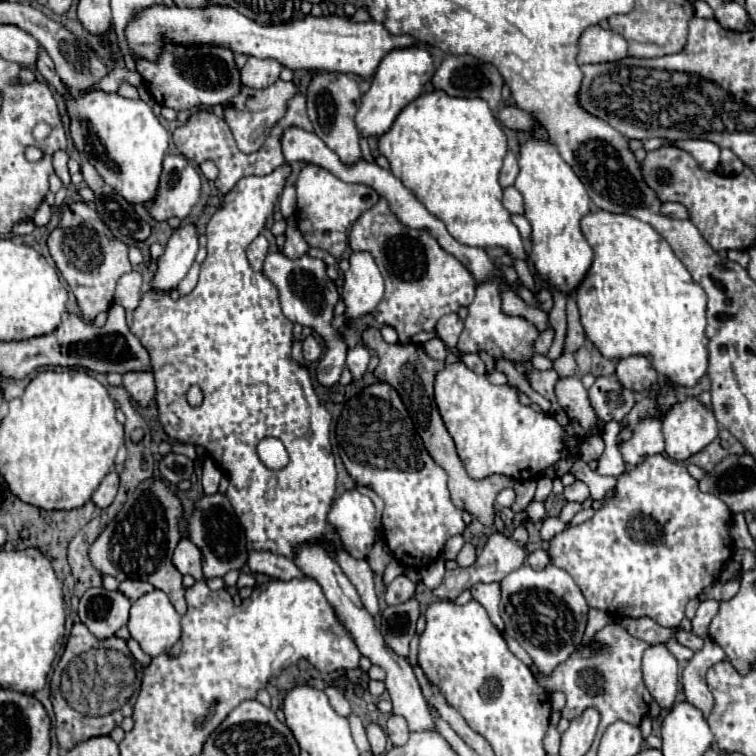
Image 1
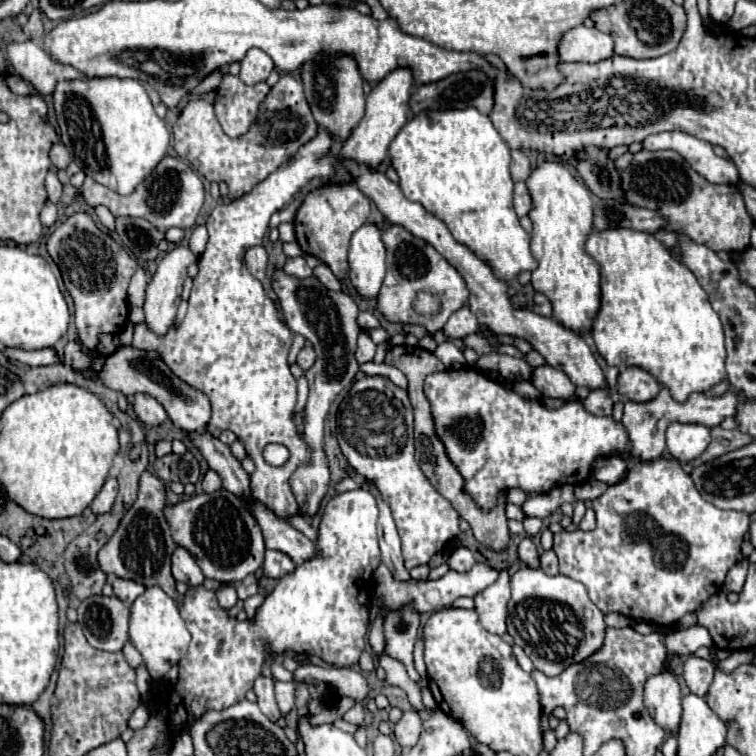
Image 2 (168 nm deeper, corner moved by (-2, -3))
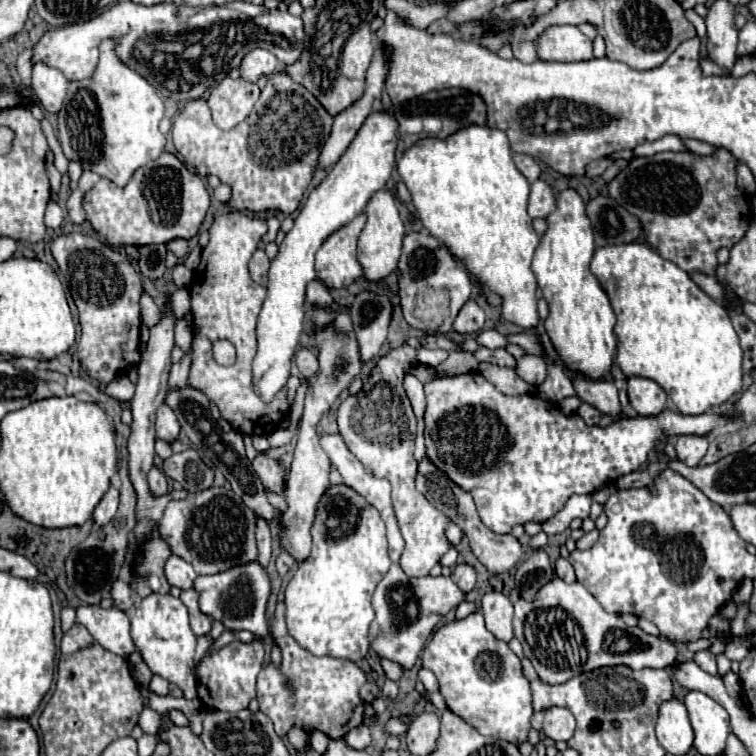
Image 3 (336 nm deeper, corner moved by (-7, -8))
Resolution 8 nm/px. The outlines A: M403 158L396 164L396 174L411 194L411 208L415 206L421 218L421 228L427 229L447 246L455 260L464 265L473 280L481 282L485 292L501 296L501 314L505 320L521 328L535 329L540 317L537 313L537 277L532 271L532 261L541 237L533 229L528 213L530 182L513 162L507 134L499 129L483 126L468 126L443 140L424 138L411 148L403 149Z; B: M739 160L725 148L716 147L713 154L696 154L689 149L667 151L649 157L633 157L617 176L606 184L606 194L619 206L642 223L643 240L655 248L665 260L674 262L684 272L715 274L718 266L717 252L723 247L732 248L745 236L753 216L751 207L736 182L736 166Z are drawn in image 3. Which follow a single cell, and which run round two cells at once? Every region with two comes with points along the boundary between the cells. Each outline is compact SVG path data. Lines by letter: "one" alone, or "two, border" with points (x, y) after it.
A: one
B: one

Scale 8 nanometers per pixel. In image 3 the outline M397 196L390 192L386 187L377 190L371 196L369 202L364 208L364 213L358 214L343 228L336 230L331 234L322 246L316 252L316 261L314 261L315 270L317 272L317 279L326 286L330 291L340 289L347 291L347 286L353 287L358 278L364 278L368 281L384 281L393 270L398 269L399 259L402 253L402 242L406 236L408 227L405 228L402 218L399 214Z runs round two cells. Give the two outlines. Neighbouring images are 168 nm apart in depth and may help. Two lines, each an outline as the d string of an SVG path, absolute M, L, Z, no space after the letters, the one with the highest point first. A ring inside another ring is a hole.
M384 187L371 196L364 208L366 223L358 239L357 261L361 263L364 278L368 281L382 282L393 270L398 269L402 242L408 230L401 220L404 216L397 210L398 204L397 196Z
M365 213L358 214L343 228L336 230L331 234L322 246L316 252L316 261L314 261L317 279L330 291L340 289L347 291L347 286L353 287L358 278L364 276L363 267L357 261L358 239L366 223Z

